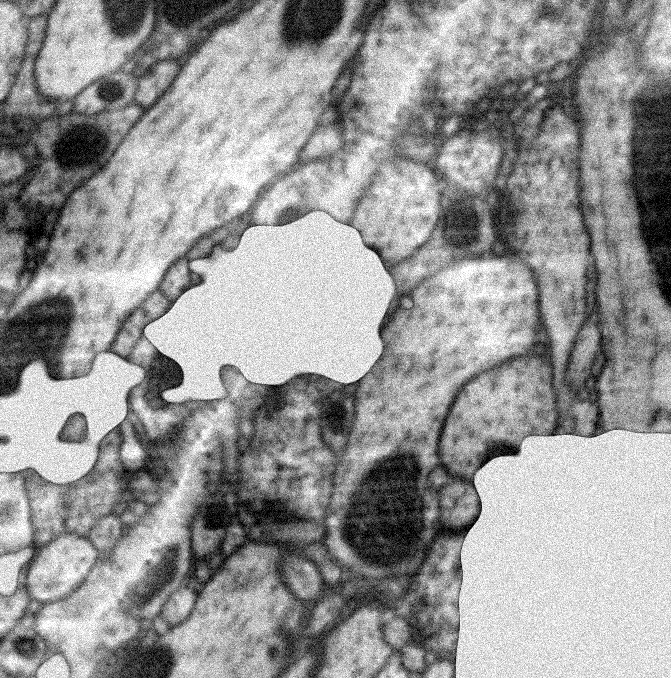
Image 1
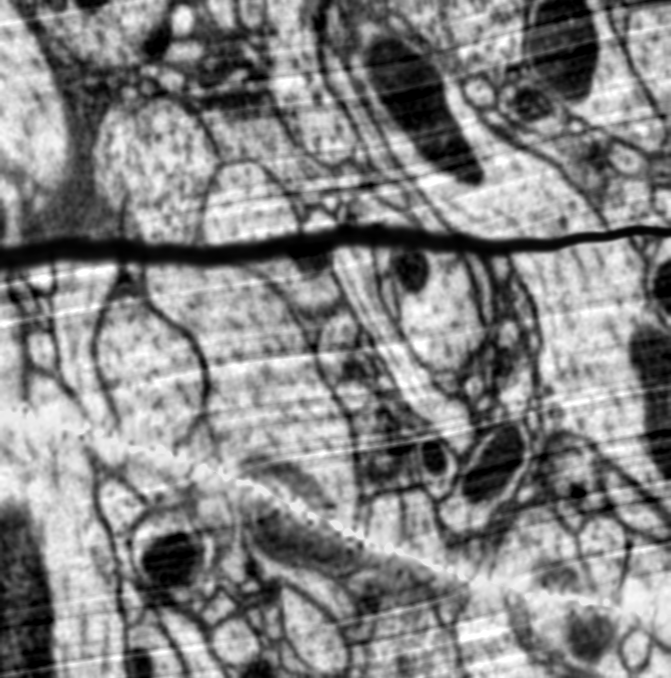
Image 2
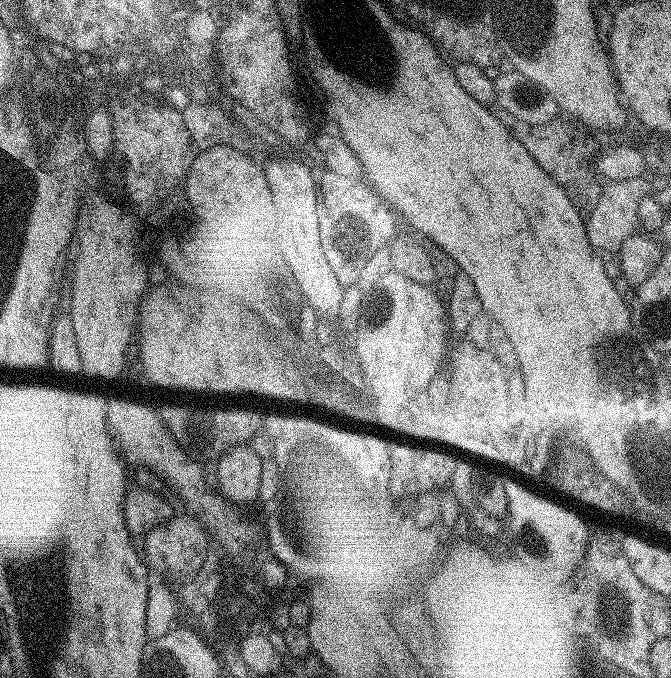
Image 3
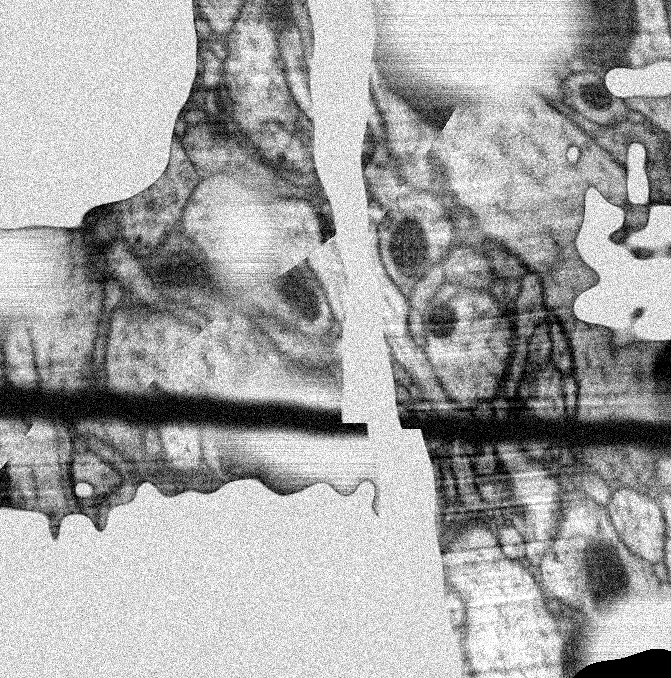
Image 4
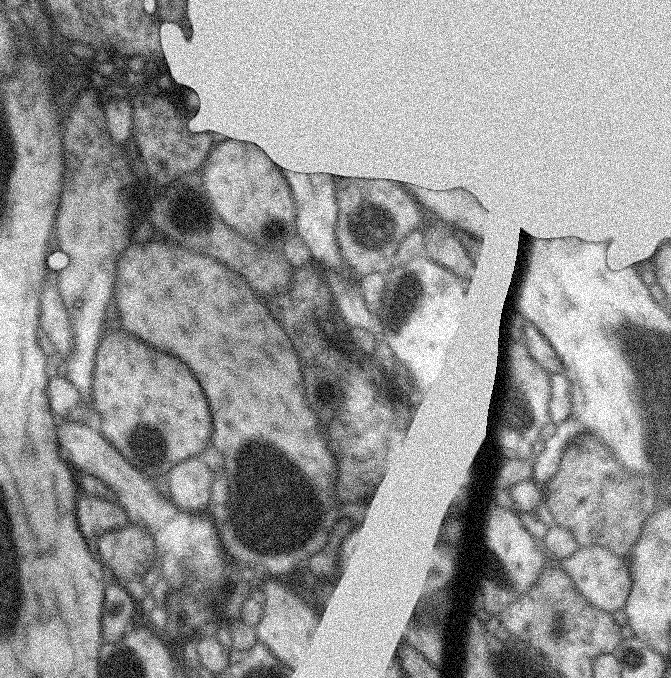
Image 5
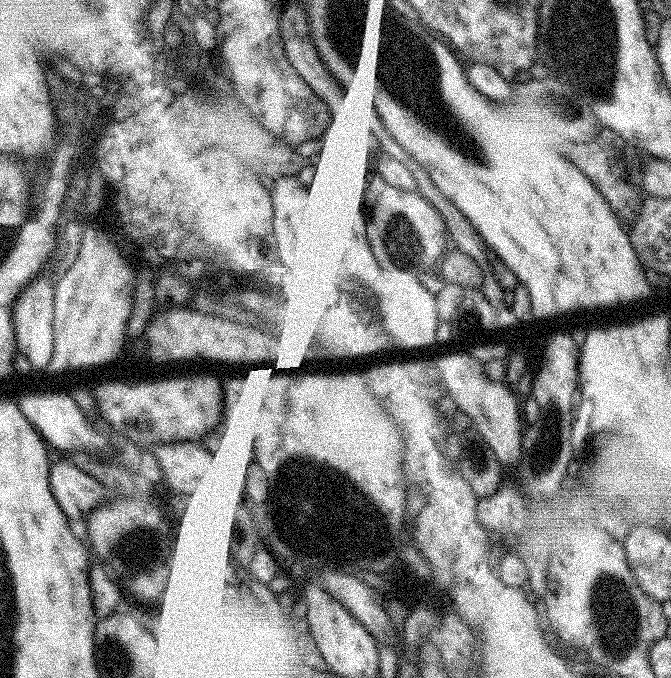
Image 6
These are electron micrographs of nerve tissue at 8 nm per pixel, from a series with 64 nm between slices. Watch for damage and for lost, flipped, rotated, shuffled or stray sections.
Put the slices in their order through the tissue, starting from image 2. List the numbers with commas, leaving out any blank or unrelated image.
2, 6, 4, 3, 5, 1

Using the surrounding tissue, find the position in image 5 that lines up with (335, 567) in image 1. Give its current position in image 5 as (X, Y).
(316, 548)

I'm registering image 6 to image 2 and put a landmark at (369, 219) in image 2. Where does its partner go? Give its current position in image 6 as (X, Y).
(389, 204)

